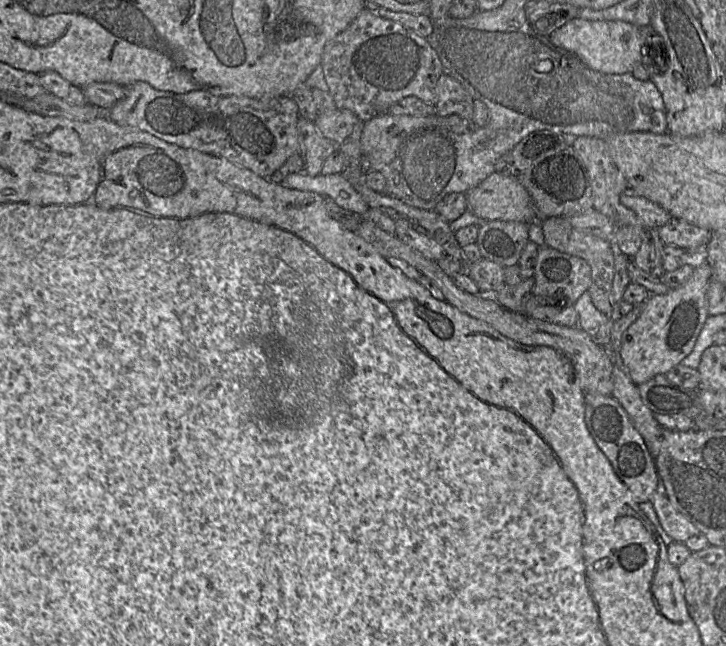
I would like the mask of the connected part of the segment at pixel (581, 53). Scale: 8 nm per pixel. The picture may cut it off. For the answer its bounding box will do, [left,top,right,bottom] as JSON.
[549,18,642,74]

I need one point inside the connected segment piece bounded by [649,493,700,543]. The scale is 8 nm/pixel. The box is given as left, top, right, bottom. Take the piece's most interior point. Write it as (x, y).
(676, 525)

